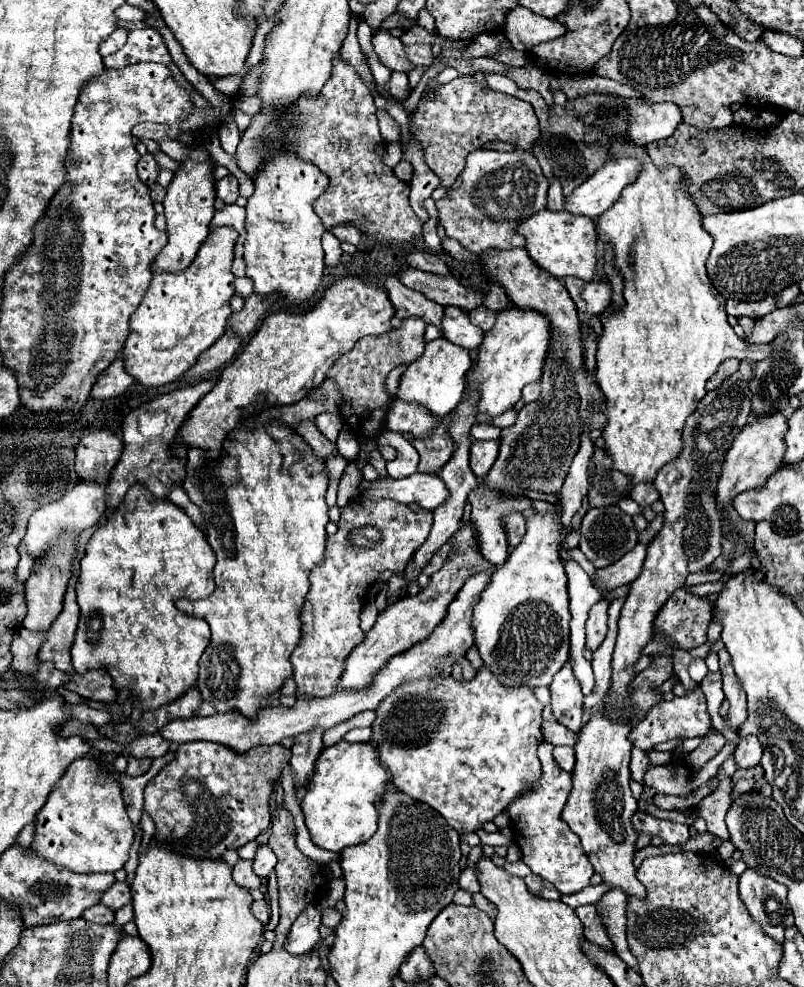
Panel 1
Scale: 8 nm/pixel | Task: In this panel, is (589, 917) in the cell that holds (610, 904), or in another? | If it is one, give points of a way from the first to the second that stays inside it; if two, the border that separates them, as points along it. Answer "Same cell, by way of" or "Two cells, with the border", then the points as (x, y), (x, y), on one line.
Two cells, with the border (595, 904), (597, 906), (597, 911), (599, 912), (599, 915), (603, 918), (606, 930), (608, 931), (609, 939), (613, 942), (613, 951)

